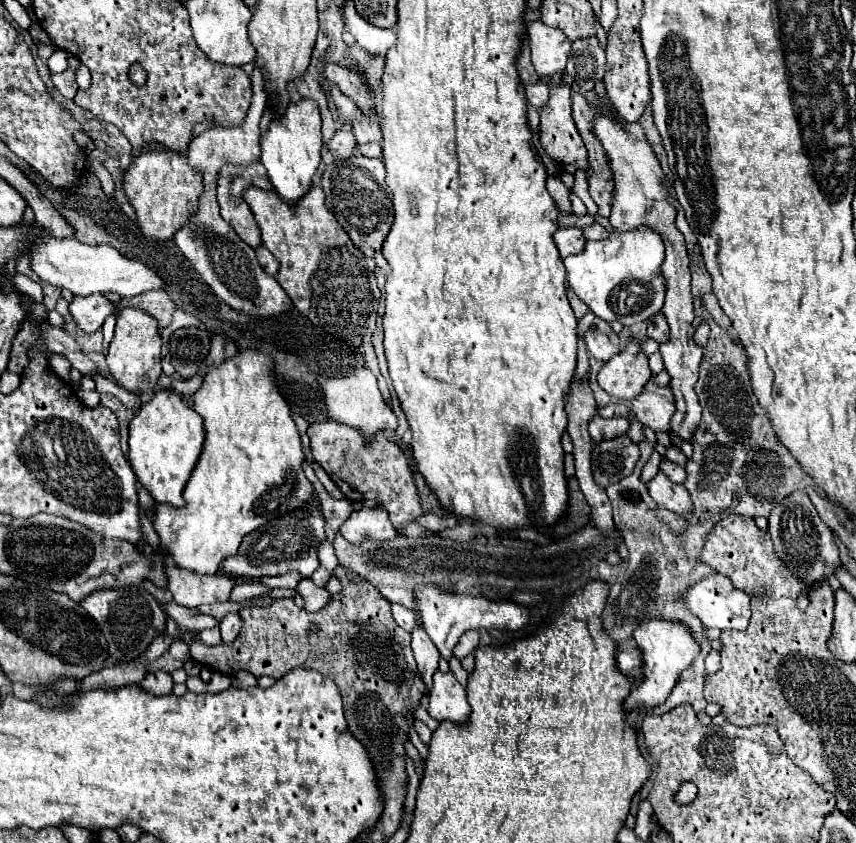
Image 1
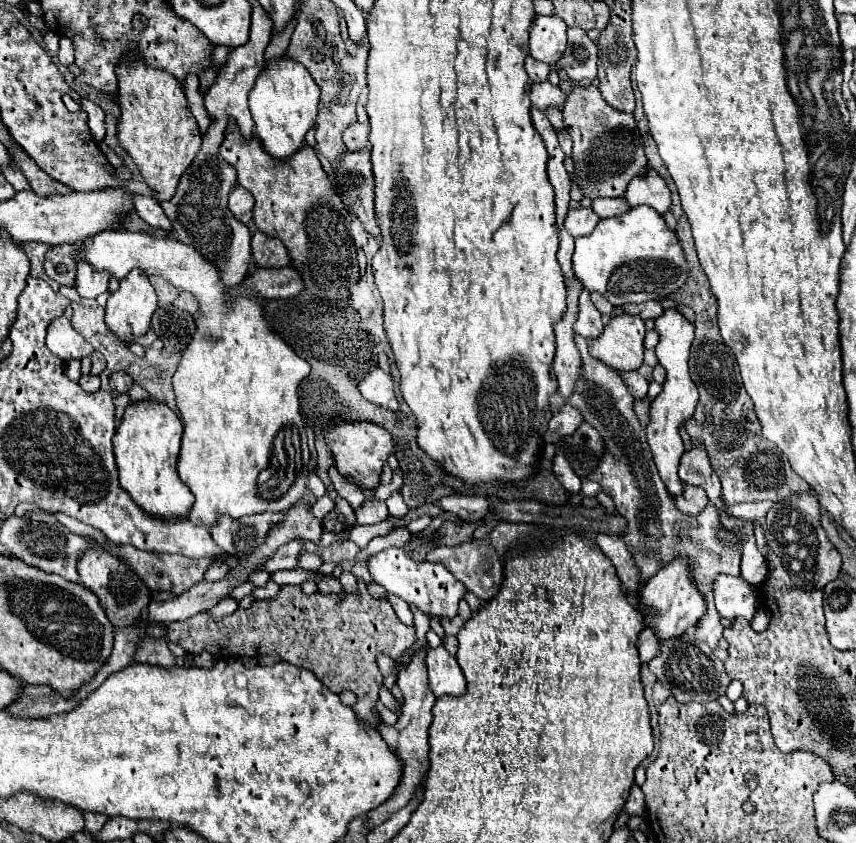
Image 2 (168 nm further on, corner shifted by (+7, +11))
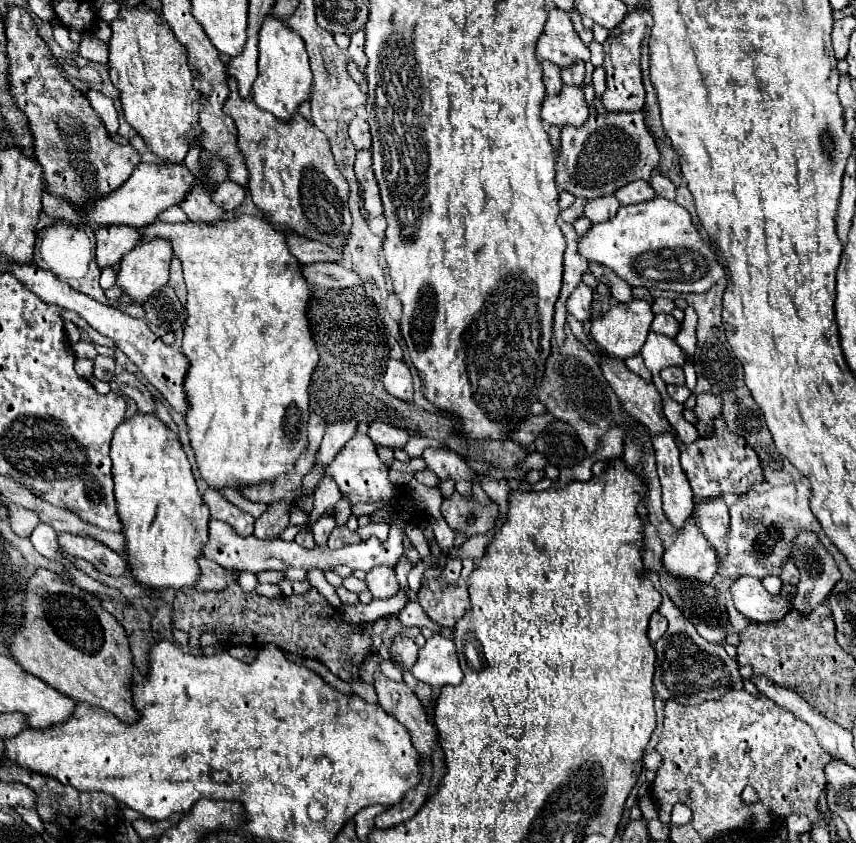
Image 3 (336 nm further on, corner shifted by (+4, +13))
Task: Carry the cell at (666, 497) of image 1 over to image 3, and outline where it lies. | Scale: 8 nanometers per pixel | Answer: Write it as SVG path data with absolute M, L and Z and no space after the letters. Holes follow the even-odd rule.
M721 497L707 499L695 505L695 517L709 539L709 543L717 549L719 557L727 557L727 533L729 533L729 509Z

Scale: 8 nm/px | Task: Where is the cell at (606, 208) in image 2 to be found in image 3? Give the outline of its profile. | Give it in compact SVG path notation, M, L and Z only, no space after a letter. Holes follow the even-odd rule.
M633 181L625 187L621 187L615 195L623 205L633 205L633 203L643 203L643 201L653 199L655 191L649 185L649 181Z

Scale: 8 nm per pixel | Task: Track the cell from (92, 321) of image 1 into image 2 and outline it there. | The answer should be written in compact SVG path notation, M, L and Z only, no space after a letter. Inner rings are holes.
M80 263L78 271L76 271L74 289L84 299L96 299L100 293L108 291L108 275L106 273L96 273L90 265Z

